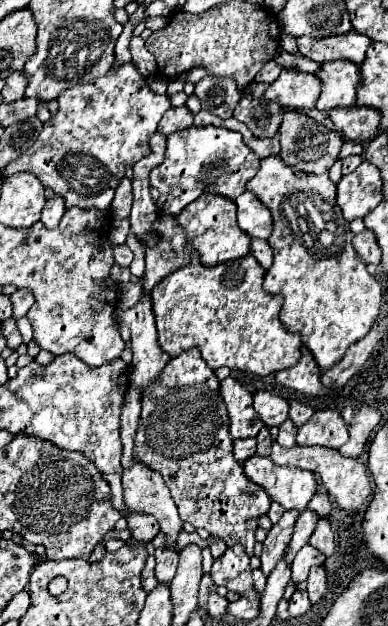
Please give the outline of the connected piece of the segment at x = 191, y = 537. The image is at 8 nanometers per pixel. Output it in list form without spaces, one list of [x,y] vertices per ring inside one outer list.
[[[182,531],[178,537],[176,537],[176,547],[186,547],[188,543],[196,543],[196,545],[200,545],[200,547],[208,547],[208,541],[202,541],[200,537],[198,537],[198,533],[186,533],[186,531]]]

